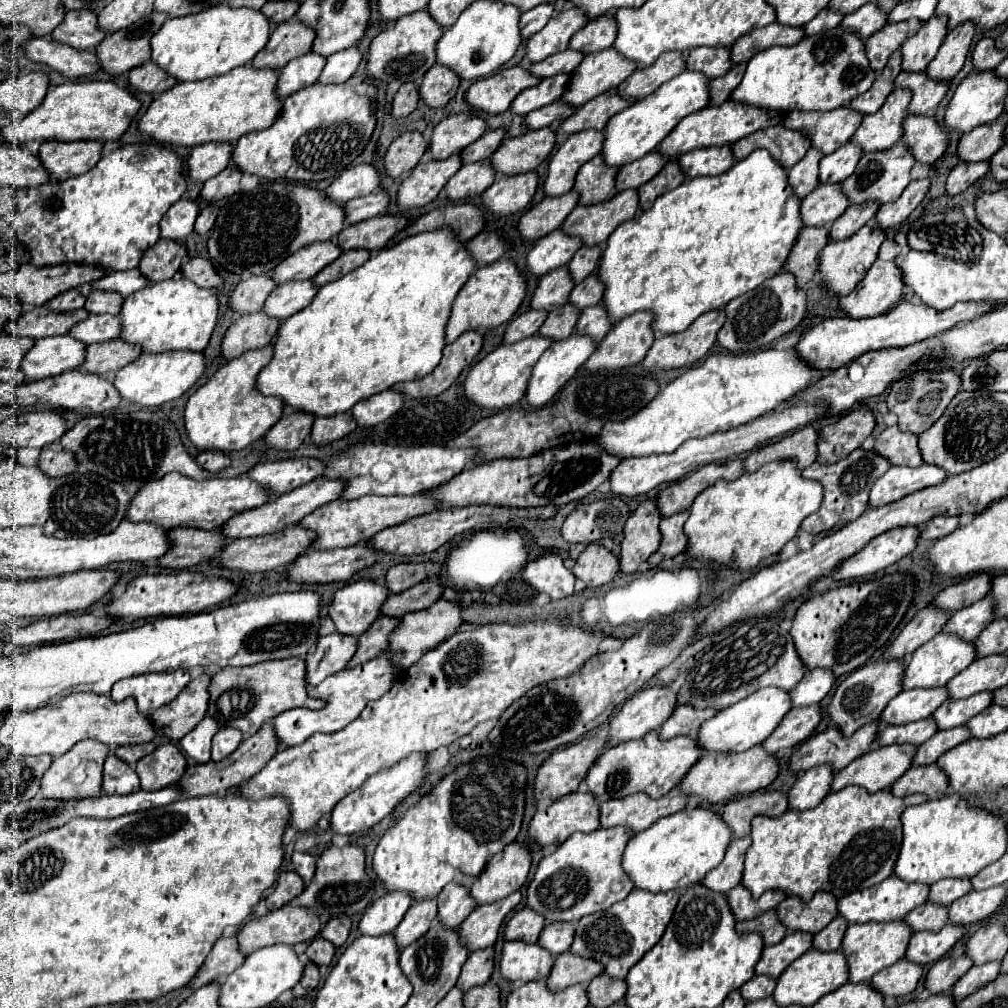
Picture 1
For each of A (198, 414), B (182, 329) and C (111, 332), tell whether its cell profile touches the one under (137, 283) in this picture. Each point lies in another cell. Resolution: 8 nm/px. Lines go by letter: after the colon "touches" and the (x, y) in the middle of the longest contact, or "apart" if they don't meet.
A: apart
B: touches (136, 290)
C: apart

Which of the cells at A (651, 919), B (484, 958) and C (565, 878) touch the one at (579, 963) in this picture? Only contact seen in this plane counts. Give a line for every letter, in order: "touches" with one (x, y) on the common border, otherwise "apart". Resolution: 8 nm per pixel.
A: touches (588, 958)
B: apart
C: apart

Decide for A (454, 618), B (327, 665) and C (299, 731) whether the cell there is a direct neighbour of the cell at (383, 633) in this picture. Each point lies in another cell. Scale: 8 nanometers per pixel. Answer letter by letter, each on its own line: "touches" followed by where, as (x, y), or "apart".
A: touches (392, 633)
B: touches (354, 653)
C: touches (368, 660)

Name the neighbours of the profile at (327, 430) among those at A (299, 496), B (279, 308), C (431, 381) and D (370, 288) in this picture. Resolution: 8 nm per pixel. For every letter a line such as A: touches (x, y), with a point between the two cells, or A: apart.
A: apart
B: apart
C: apart
D: touches (332, 415)

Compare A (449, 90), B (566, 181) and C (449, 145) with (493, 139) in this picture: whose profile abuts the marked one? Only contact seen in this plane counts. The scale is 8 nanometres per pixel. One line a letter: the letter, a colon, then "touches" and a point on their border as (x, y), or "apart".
A: apart
B: apart
C: touches (472, 142)

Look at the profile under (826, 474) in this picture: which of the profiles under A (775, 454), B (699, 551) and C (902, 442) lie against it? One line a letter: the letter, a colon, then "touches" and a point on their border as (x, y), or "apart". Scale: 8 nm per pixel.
A: touches (808, 466)
B: touches (822, 494)
C: touches (883, 456)

